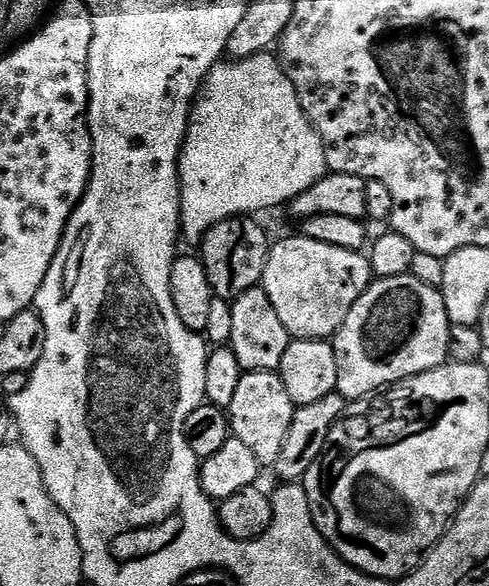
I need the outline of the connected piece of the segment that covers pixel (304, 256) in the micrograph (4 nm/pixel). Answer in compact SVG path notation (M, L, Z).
M297 236L284 238L269 249L262 288L293 339L328 340L339 332L350 308L373 281L372 263L363 253Z

